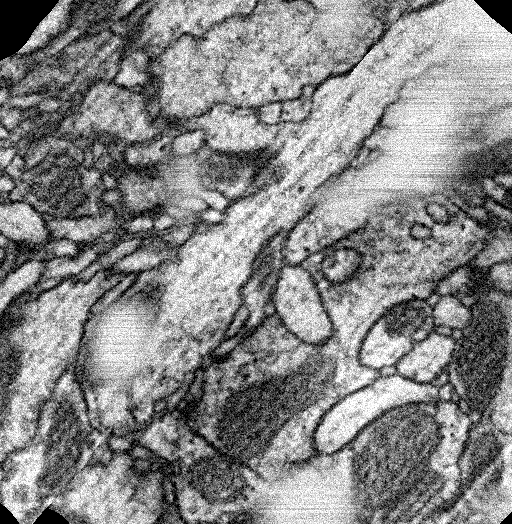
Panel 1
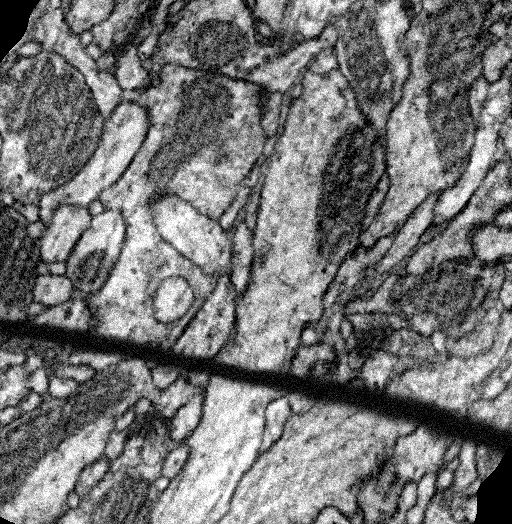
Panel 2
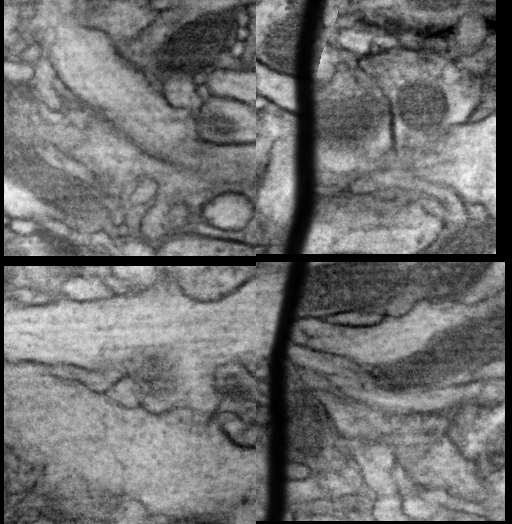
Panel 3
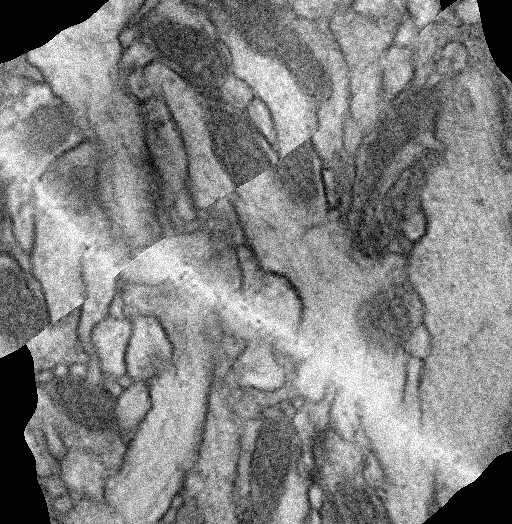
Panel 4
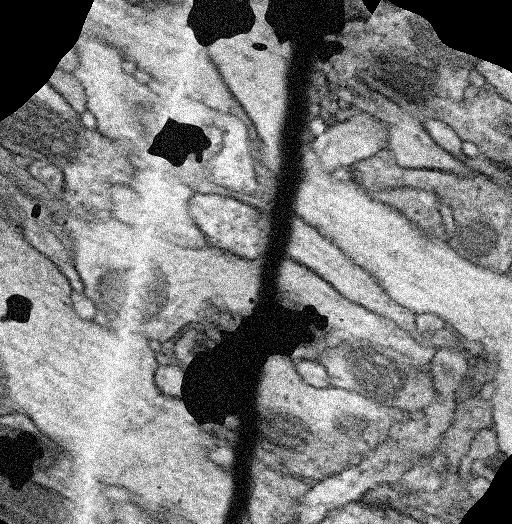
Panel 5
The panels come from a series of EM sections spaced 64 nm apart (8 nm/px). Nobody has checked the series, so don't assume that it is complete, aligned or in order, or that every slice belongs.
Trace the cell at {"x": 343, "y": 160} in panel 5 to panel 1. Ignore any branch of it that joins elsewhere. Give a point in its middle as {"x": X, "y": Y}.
{"x": 296, "y": 301}

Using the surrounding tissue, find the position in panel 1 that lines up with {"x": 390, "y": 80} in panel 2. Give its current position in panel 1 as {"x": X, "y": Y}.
{"x": 50, "y": 404}

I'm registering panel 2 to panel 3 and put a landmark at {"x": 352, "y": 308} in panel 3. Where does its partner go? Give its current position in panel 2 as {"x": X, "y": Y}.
{"x": 367, "y": 194}

